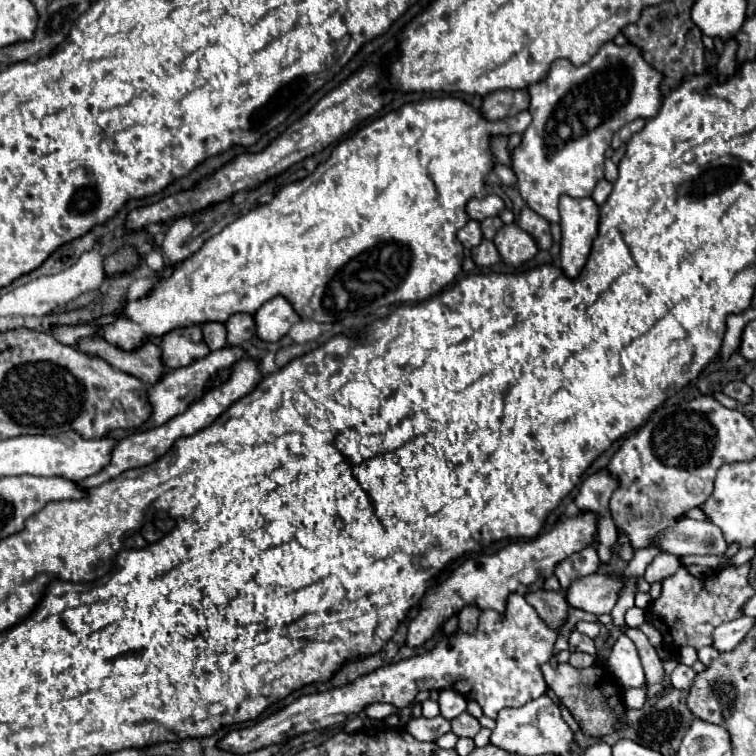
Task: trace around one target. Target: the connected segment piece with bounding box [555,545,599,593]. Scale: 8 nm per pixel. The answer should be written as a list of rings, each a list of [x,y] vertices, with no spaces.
[[[587,545],[587,549],[581,549],[579,553],[573,553],[571,557],[565,557],[557,567],[555,575],[561,583],[561,593],[567,589],[567,585],[579,577],[591,575],[599,569],[599,557],[593,545]]]

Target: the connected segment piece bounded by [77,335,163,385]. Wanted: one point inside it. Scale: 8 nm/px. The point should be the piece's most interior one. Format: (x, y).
(143, 362)

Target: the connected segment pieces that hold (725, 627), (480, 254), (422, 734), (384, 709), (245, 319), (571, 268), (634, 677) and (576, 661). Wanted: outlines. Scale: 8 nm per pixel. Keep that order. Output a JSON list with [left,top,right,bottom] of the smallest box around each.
[[711,617,753,651],[473,239,501,267],[406,717,451,741],[365,703,400,719],[225,313,255,345],[559,195,599,279],[607,635,645,687],[569,653,595,669]]

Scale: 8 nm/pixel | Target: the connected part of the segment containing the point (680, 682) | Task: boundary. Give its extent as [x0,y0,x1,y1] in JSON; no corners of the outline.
[671,663,697,691]

